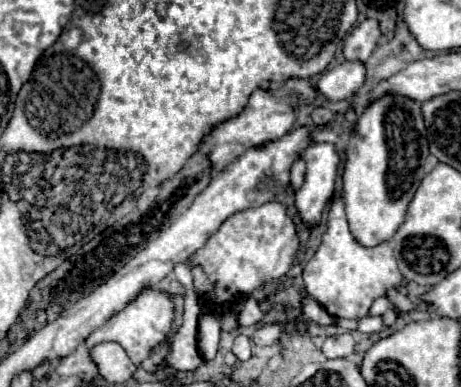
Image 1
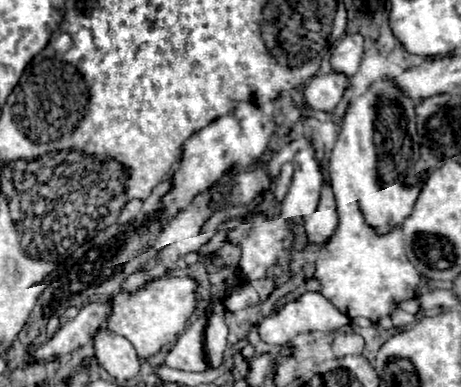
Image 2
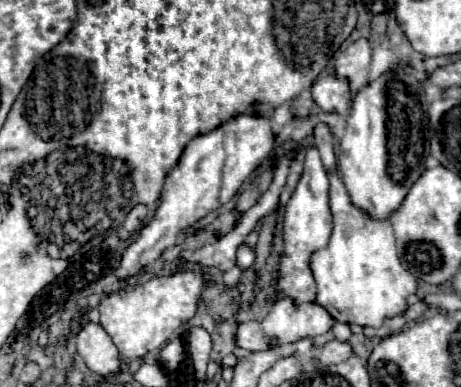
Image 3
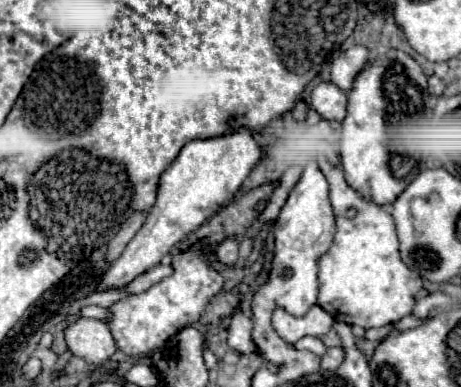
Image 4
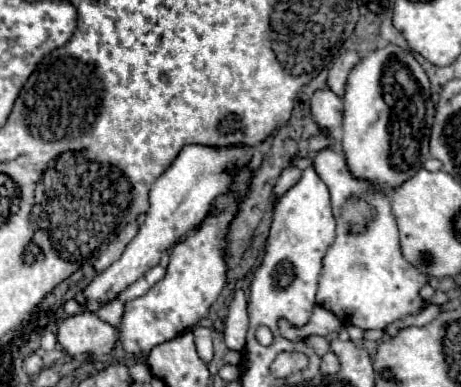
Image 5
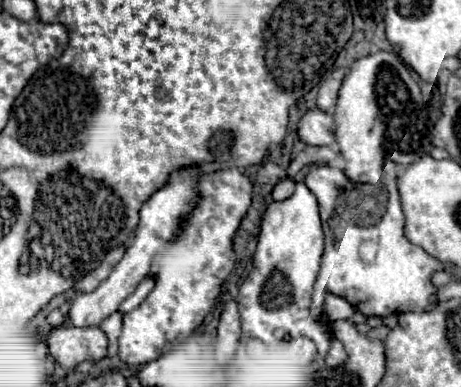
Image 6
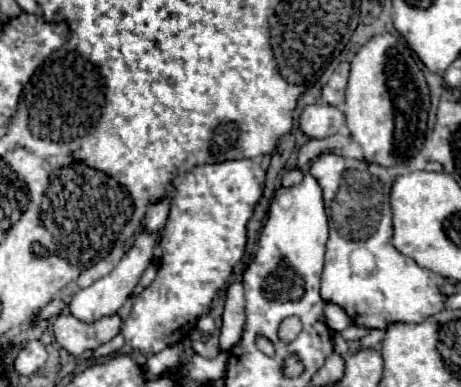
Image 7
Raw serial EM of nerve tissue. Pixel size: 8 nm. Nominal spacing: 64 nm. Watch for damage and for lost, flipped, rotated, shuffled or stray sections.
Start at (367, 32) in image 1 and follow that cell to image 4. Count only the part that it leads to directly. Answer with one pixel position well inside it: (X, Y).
(352, 62)

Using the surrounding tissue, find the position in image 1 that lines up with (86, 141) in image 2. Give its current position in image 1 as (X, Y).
(96, 138)

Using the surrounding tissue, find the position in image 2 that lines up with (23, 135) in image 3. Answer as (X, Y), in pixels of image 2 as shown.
(13, 138)

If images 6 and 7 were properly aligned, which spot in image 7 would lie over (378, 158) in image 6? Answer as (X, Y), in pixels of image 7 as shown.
(385, 145)

